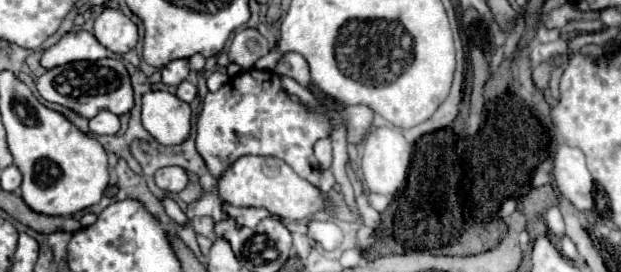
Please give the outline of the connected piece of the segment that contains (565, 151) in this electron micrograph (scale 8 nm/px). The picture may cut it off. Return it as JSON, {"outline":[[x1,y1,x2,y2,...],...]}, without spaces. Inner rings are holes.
{"outline":[[559,145,555,155,553,177,561,195,567,201,571,201,581,211,593,211,595,181,587,171,583,151,569,145]]}

